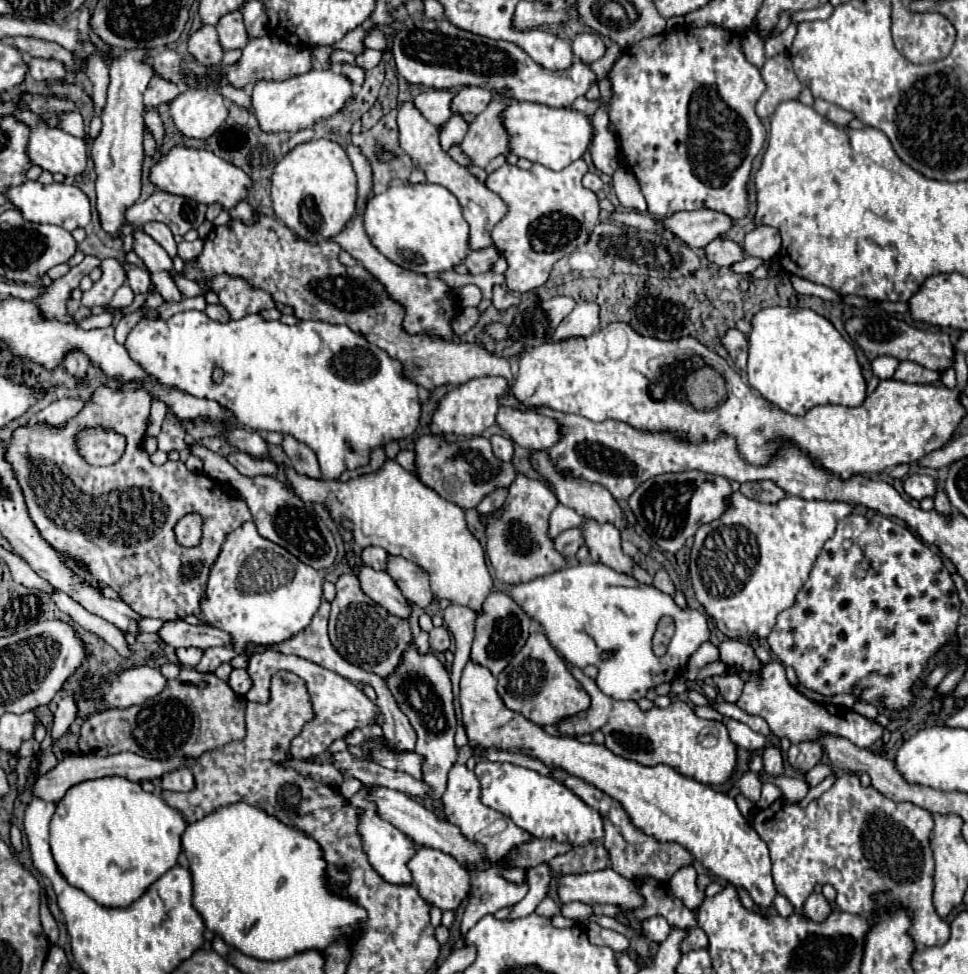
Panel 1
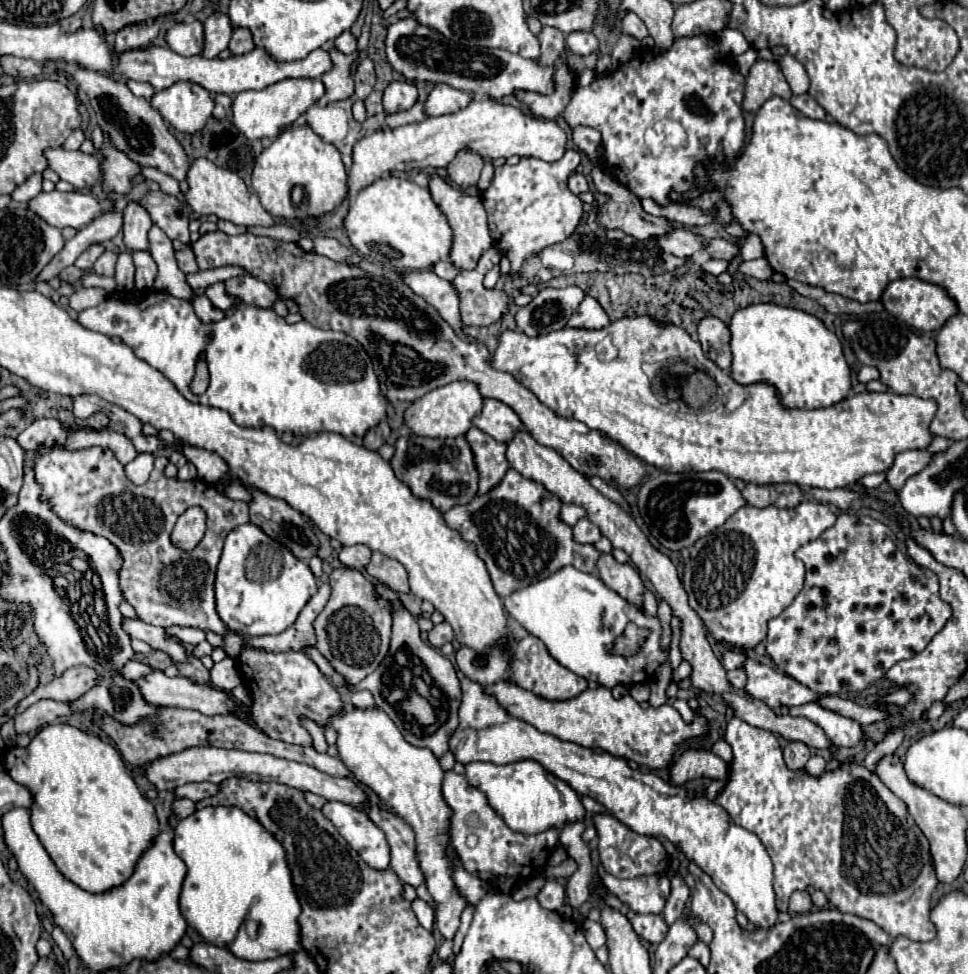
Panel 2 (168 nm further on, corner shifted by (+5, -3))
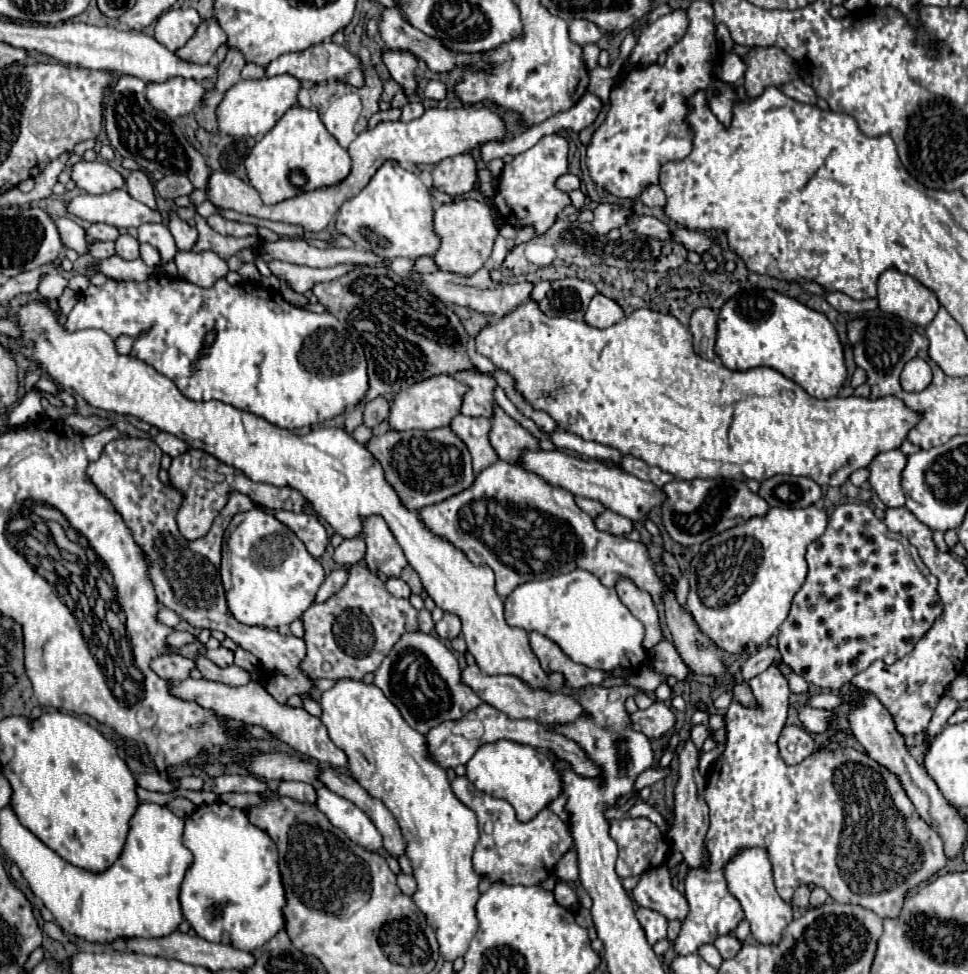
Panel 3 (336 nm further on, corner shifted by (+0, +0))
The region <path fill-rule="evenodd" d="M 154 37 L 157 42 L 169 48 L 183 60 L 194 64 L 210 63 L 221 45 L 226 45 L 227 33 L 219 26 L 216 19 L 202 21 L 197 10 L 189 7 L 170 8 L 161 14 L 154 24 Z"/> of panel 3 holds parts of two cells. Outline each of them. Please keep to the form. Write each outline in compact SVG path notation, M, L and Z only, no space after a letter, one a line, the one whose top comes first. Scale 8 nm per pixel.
M170 8L154 24L154 37L157 42L175 52L183 49L194 38L201 23L202 19L194 8Z
M216 19L202 21L194 38L183 46L183 49L175 51L179 58L189 60L194 64L210 63L221 45L226 45L227 33L219 26Z

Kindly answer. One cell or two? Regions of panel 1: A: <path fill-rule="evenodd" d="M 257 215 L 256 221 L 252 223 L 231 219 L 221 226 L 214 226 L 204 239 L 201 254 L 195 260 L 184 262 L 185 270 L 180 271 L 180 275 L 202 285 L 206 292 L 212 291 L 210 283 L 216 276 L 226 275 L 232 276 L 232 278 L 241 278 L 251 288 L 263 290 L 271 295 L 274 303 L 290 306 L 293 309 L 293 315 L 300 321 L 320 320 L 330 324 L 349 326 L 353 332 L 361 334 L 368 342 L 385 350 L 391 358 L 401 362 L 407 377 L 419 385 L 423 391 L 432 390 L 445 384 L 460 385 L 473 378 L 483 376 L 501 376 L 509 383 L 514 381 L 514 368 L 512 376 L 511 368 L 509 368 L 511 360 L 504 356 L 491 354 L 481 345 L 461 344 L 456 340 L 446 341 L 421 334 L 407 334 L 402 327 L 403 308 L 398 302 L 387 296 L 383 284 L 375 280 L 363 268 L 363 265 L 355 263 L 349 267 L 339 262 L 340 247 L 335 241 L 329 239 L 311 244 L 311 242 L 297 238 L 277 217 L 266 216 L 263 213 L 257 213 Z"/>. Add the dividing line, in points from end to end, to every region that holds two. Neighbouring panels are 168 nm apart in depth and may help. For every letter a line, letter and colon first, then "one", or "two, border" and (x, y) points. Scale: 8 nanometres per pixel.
A: one

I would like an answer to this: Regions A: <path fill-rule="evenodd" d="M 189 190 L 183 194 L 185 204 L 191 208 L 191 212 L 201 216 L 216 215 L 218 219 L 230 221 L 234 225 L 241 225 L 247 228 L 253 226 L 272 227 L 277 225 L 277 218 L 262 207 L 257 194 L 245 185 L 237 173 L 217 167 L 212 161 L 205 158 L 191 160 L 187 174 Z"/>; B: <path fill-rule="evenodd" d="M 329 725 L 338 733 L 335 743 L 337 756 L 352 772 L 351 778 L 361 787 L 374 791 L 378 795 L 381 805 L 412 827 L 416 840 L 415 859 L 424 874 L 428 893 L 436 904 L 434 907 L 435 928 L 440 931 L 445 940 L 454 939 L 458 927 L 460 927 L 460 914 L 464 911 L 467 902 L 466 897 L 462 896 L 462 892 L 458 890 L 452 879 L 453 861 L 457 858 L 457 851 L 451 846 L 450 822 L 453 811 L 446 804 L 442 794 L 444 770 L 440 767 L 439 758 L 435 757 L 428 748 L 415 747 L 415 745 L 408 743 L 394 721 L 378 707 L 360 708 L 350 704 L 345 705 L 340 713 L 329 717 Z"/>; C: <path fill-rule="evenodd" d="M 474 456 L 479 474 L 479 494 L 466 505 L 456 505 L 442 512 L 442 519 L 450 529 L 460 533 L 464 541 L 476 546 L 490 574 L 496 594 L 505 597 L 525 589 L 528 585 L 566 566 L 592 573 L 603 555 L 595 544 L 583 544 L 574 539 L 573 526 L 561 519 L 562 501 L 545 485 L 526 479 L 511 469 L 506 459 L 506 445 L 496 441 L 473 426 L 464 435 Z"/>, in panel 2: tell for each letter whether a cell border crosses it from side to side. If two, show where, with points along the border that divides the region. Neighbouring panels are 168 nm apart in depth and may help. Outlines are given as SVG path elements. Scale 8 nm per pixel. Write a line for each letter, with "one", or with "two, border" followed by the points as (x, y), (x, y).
A: one
B: one
C: two, border (510, 468), (505, 471), (496, 484), (485, 493), (479, 494)

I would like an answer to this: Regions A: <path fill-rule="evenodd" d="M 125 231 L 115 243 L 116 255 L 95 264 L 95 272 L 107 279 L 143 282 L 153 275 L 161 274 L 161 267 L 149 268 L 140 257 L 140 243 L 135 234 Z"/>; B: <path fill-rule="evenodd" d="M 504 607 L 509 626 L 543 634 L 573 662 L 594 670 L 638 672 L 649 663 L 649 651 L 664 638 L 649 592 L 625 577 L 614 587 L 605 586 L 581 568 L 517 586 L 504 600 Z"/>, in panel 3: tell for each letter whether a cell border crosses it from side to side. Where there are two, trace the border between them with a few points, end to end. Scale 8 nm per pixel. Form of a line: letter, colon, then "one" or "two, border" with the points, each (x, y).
A: two, border (115, 255), (124, 260), (133, 260), (136, 257), (140, 257)
B: two, border (614, 587), (620, 601), (643, 625), (642, 645), (648, 652)

